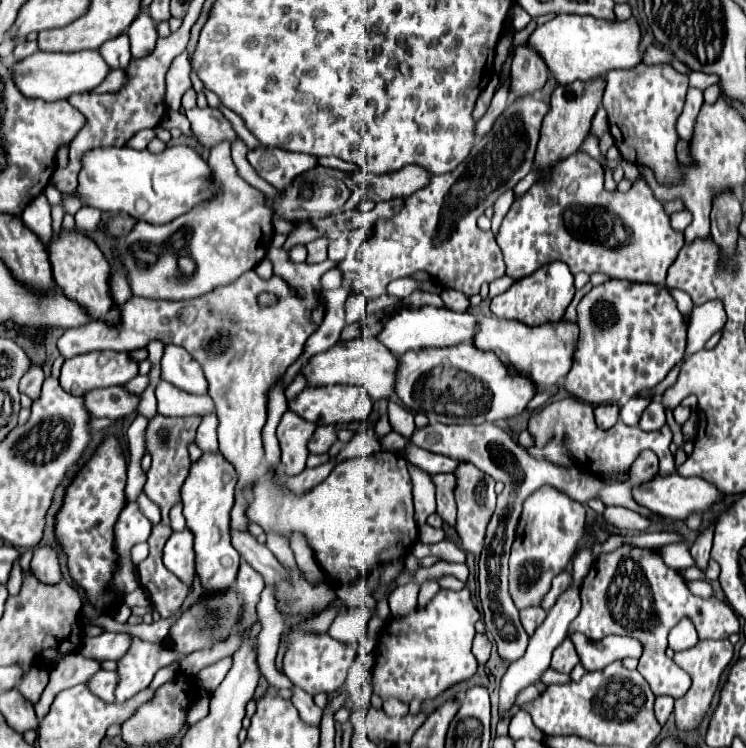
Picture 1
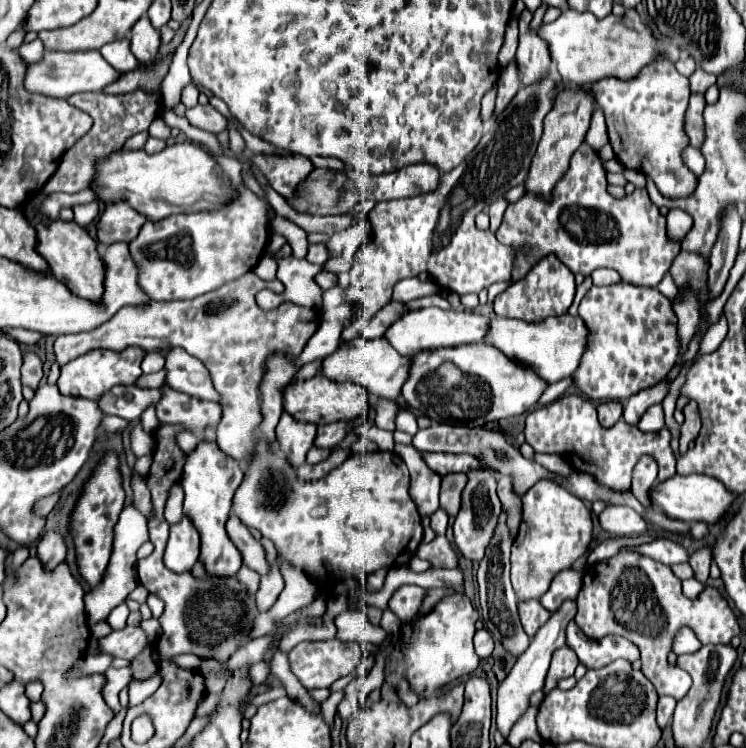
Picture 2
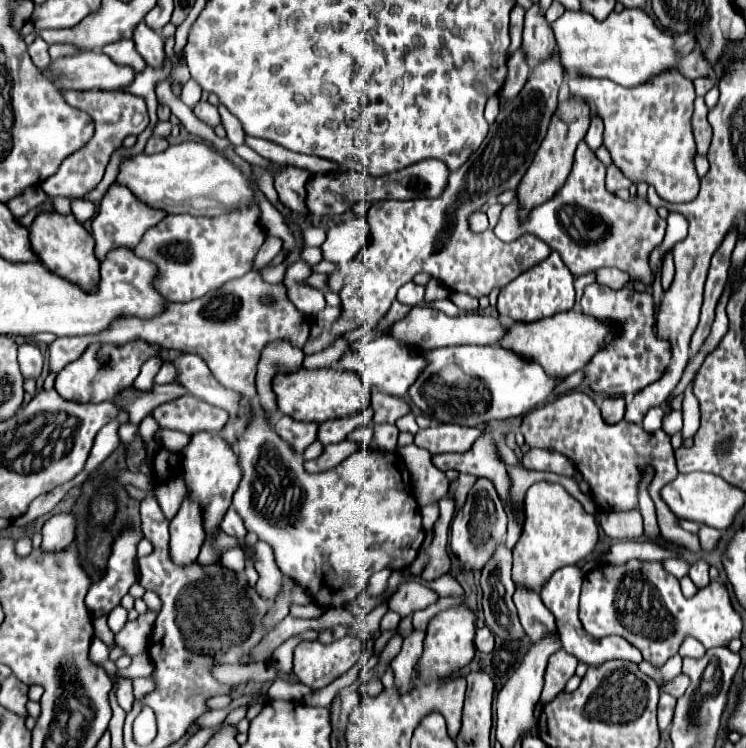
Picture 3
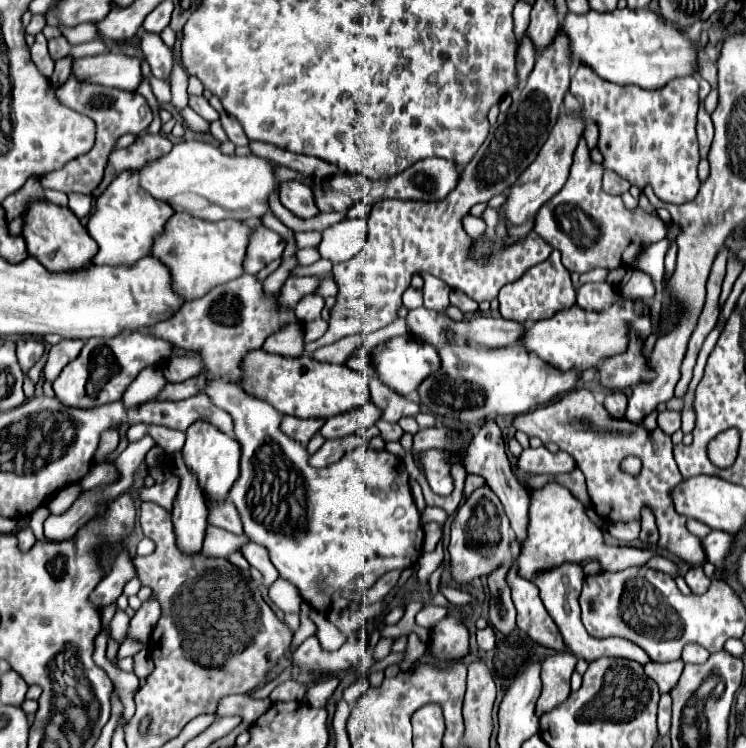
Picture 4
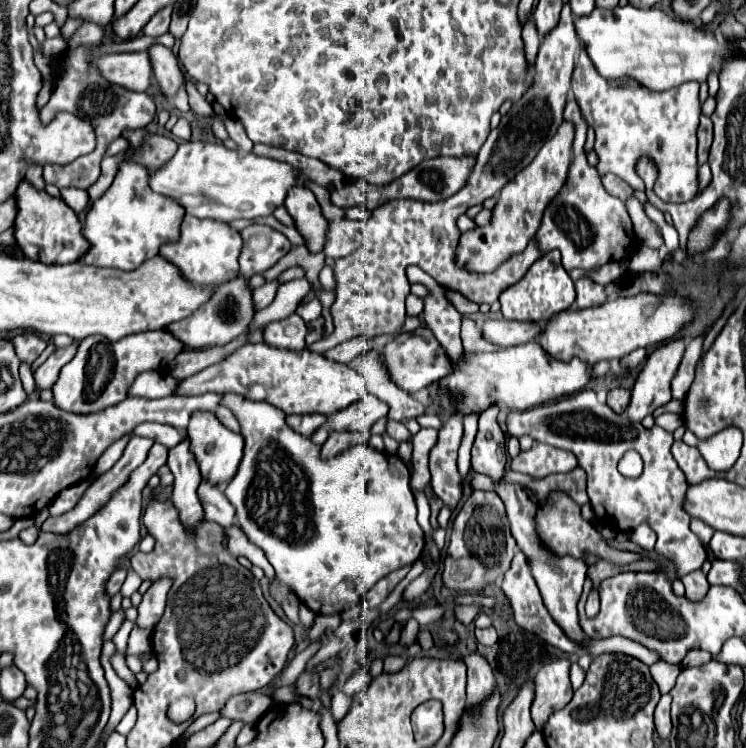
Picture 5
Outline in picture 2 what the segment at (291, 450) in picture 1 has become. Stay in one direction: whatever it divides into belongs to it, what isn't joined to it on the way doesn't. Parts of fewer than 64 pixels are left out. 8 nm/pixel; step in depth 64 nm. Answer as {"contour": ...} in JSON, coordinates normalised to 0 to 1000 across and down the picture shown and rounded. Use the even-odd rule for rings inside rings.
{"contour":[[[386,551],[378,553],[373,570],[370,570],[370,586],[375,594],[375,602],[383,607],[386,618],[391,623],[405,623],[410,618],[410,607],[421,594],[424,570],[416,564],[399,564]]]}

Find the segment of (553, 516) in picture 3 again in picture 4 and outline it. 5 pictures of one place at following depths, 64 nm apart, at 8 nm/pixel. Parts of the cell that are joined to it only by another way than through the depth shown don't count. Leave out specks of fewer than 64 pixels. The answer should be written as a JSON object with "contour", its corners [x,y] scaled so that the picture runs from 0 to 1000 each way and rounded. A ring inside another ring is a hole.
{"contour":[[[735,644],[727,652],[710,655],[710,701],[708,717],[697,730],[694,743],[694,767],[708,775],[718,775],[721,767],[740,762],[756,751],[783,751],[802,749],[810,762],[826,765],[842,757],[866,754],[871,746],[882,743],[879,735],[871,733],[850,733],[850,730],[812,730],[807,711],[802,703],[791,698],[786,690],[783,674],[764,660],[761,652],[745,644]]]}

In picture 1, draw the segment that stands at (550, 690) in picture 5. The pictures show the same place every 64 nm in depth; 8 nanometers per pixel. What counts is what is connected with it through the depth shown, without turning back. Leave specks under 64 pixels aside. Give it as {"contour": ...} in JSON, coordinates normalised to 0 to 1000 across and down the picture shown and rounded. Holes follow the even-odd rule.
{"contour":[[[759,853],[740,874],[740,893],[748,898],[764,898],[775,888],[775,874],[769,869],[769,861],[764,853]]]}

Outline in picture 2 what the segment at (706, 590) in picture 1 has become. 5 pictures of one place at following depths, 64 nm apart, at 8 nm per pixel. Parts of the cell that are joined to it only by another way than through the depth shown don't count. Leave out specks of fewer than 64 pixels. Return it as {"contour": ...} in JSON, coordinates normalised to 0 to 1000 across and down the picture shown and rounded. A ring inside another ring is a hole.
{"contour":[[[925,773],[925,775],[917,775],[917,778],[914,778],[914,786],[917,786],[917,794],[920,794],[922,799],[933,799],[933,797],[946,786],[946,781],[936,778],[933,773]]]}

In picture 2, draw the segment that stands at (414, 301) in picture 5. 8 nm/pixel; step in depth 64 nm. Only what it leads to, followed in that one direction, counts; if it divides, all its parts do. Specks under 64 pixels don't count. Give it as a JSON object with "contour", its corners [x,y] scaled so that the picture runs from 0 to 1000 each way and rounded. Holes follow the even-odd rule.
{"contour":[[[542,372],[531,380],[528,390],[525,390],[525,401],[531,404],[550,404],[550,401],[558,401],[558,398],[566,398],[566,396],[576,396],[576,393],[584,393],[584,380],[579,374],[560,374],[560,372]]]}

